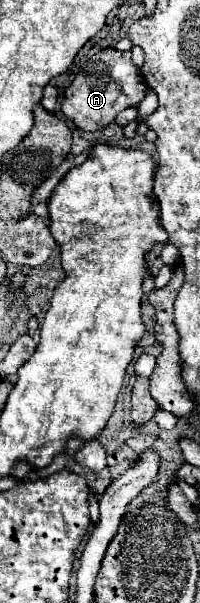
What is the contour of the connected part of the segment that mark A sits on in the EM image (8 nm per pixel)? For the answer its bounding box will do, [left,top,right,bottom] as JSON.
[62,48,148,132]

